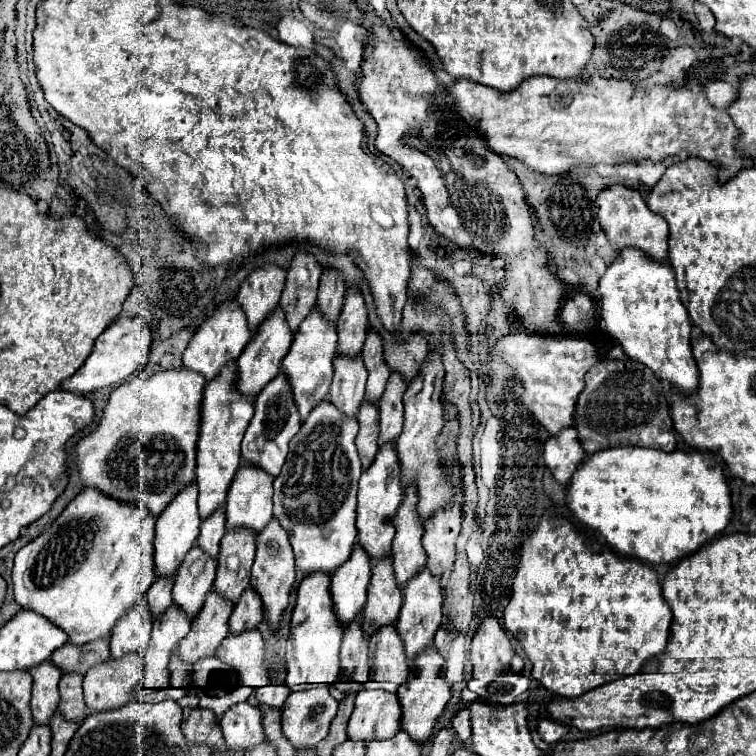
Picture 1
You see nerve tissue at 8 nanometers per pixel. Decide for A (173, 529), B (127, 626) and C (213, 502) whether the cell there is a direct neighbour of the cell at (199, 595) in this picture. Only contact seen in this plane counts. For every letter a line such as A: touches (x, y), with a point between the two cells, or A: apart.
A: touches (183, 560)
B: apart
C: apart

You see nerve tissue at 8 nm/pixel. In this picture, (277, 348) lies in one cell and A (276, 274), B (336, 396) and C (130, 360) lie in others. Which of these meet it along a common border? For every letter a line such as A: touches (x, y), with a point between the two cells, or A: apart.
A: touches (264, 320)
B: apart
C: apart

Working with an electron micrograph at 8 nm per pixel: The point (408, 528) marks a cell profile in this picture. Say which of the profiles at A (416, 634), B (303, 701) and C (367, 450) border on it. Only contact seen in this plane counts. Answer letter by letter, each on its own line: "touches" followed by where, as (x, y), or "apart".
A: touches (414, 576)
B: apart
C: apart

